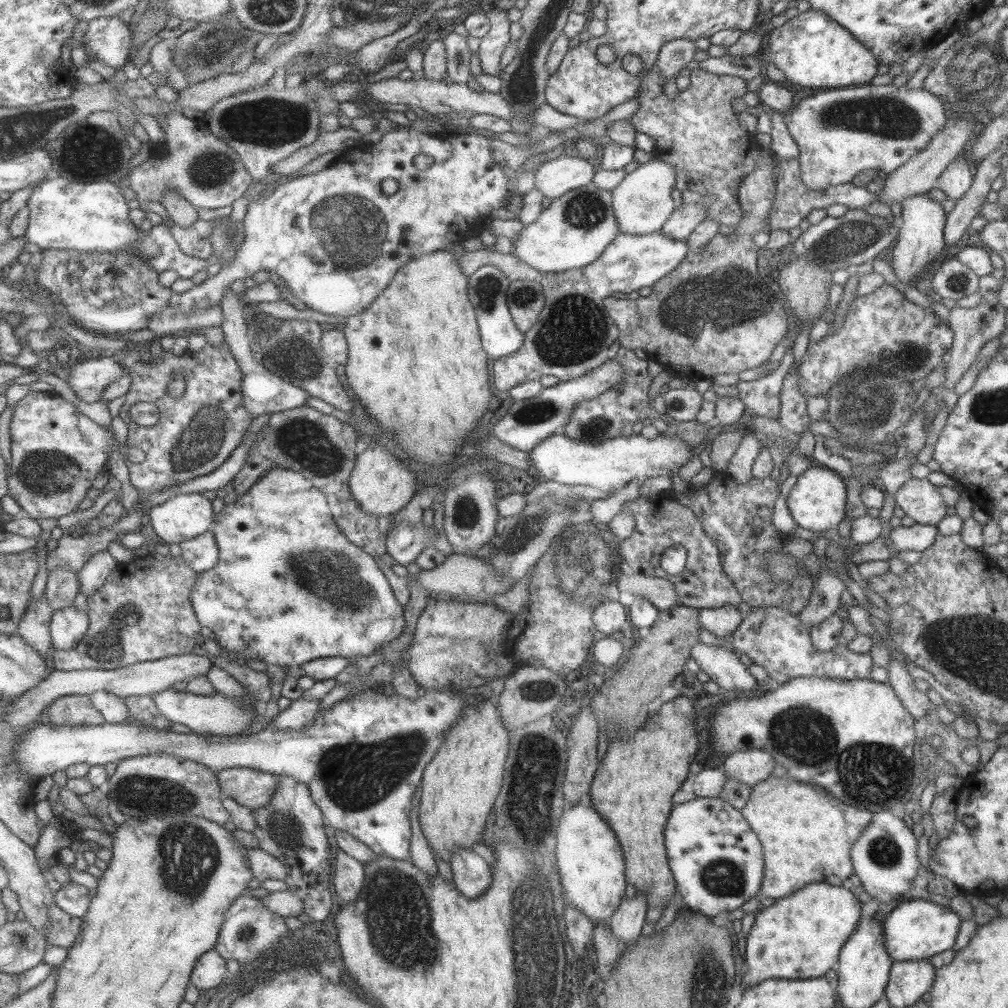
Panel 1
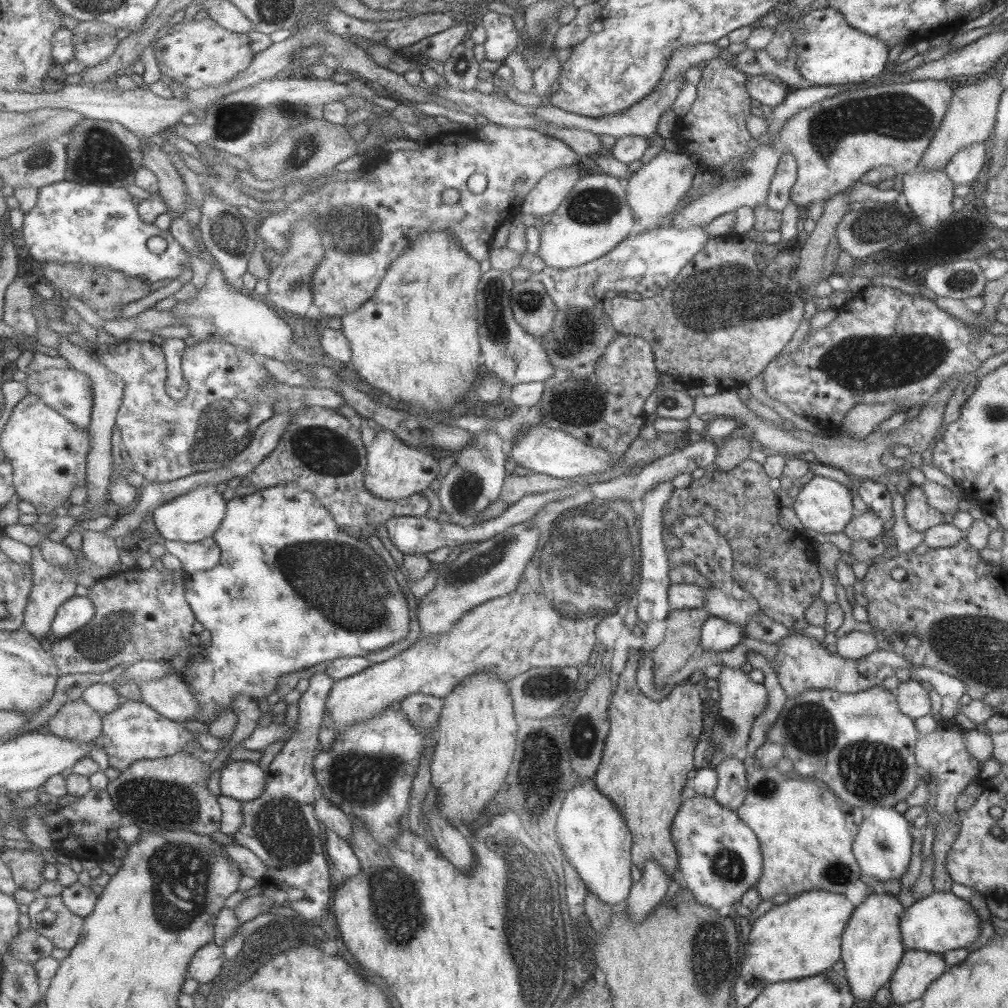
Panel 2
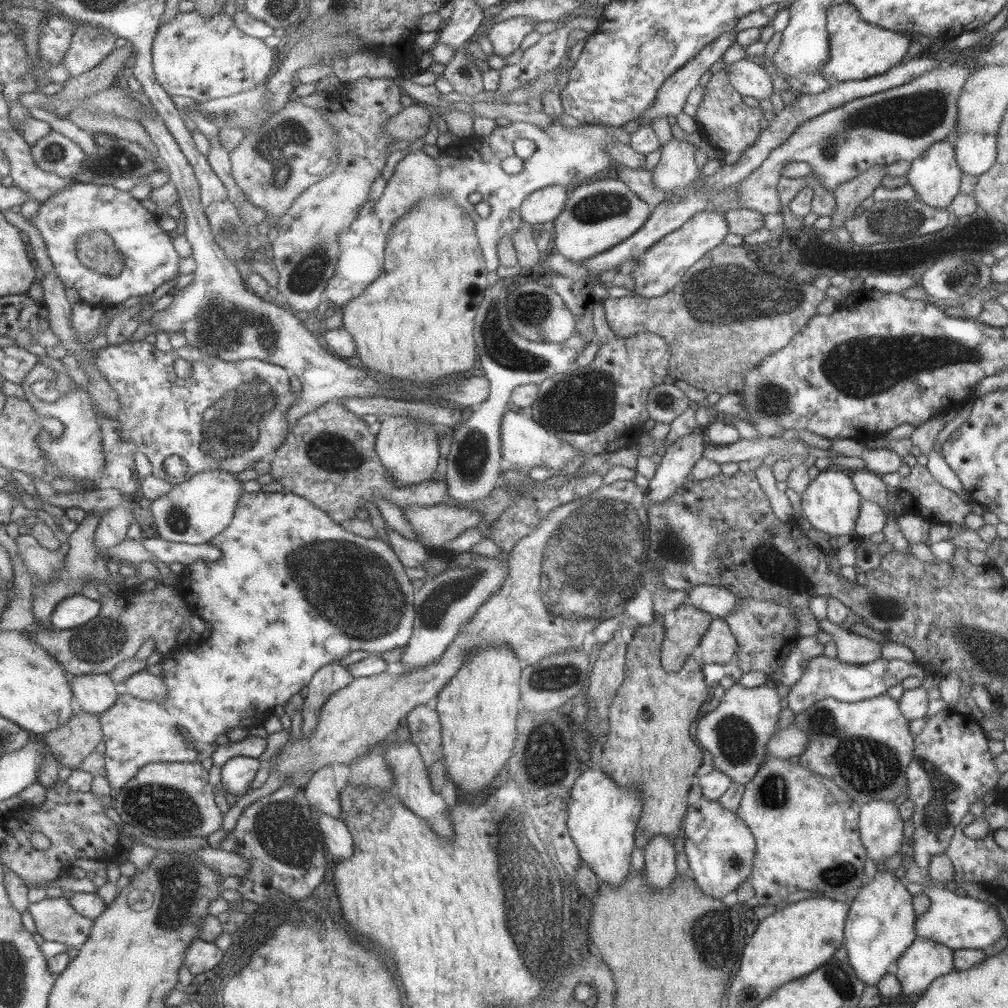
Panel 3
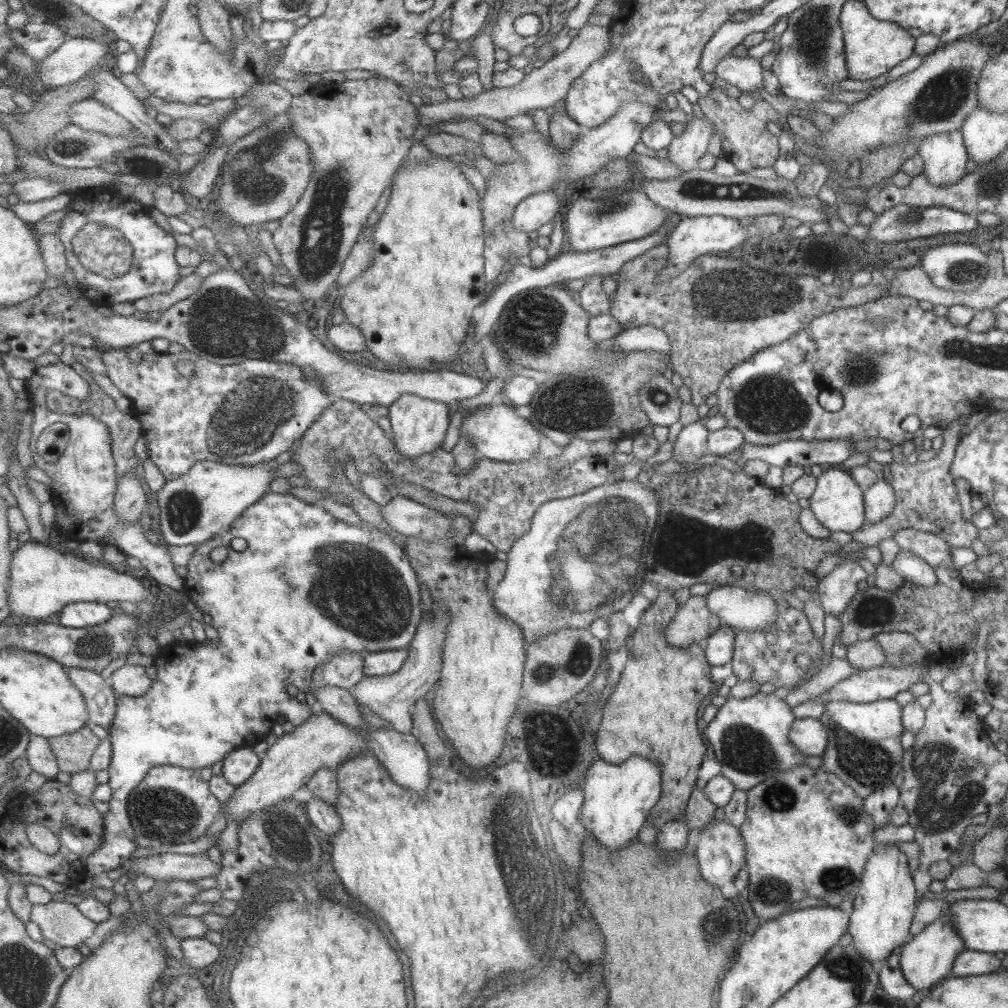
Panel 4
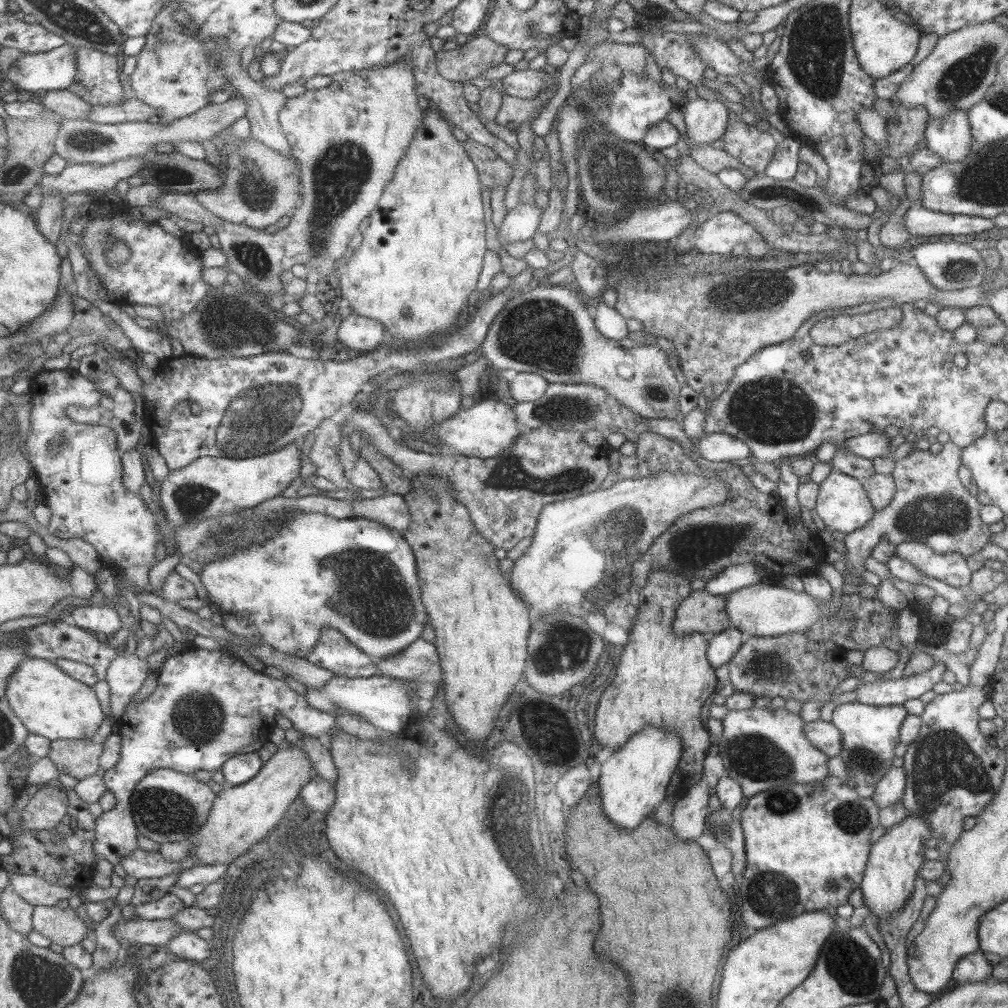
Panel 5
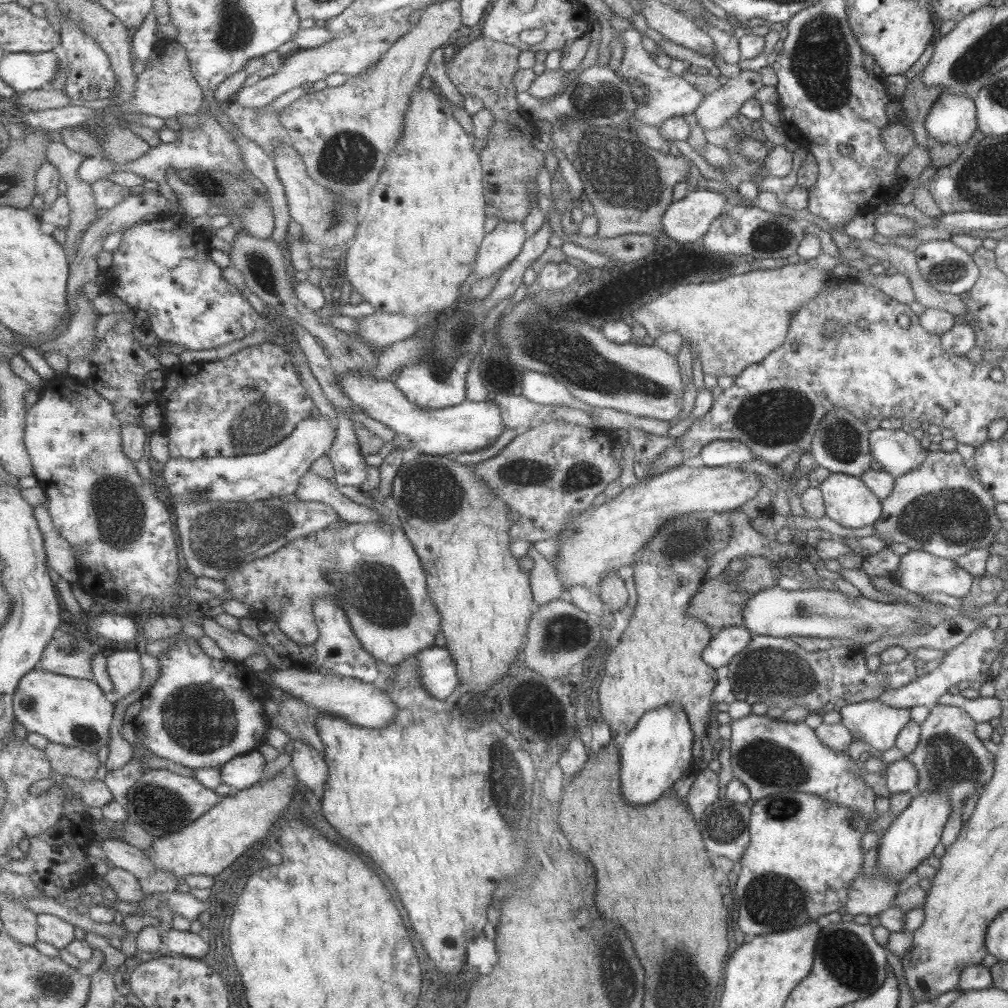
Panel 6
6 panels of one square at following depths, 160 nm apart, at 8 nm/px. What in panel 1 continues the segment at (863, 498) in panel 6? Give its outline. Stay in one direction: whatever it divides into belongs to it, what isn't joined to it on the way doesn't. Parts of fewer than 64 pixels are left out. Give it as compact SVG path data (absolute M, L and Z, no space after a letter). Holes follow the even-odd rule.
M810 466L797 475L787 496L787 509L796 526L811 530L816 535L835 528L845 514L846 485L845 480L828 467Z

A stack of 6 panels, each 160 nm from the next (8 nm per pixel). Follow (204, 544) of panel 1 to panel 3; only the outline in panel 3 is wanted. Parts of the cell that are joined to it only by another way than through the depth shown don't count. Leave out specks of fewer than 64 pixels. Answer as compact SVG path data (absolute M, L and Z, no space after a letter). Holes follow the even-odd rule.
M157 539L144 540L141 546L166 566L173 562L179 562L186 567L199 562L216 563L222 557L222 550L211 541L198 545Z

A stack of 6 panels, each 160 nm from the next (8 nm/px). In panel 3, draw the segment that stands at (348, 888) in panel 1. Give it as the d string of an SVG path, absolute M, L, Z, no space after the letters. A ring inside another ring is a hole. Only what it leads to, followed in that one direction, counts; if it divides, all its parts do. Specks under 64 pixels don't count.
M317 812L321 830L325 833L326 848L335 864L343 861L354 852L354 839L347 823L342 818L335 818L323 812Z

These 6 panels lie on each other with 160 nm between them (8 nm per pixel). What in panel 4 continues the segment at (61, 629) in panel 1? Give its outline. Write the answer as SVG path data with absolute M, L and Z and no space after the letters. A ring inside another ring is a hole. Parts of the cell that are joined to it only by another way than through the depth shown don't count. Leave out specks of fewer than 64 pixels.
M77 601L63 607L60 612L60 624L71 628L102 625L115 614L116 610L111 612L111 608L105 603Z

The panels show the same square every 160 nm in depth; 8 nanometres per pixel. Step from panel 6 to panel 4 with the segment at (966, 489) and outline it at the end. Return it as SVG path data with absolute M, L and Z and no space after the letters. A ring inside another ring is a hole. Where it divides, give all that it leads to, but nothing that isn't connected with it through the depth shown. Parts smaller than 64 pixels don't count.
M957 417L943 431L943 445L929 460L915 463L891 462L890 473L895 494L895 505L892 512L879 522L864 522L852 536L850 549L861 549L876 546L881 539L891 539L893 533L900 528L911 527L915 530L930 532L941 537L953 547L969 547L973 538L978 536L978 528L970 521L965 522L961 517L961 507L953 487L953 477L948 473L949 464L953 458L958 435L963 426L967 425L970 417ZM844 558L842 564L834 568L829 574L821 577L816 586L816 593L825 615L831 614L834 617L840 616L844 608L848 606L849 600L856 595L857 587L855 586L859 580L870 580L870 577L858 565L857 560L852 558Z

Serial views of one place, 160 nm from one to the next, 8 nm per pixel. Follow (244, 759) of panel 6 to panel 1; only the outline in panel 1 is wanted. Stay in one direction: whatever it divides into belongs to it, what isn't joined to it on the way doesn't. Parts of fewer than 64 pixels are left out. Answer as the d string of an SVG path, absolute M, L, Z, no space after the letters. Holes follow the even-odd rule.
M227 768L217 773L224 796L234 798L239 804L248 806L254 811L268 806L276 796L276 790L280 786L280 776L270 772L258 771L255 768Z

